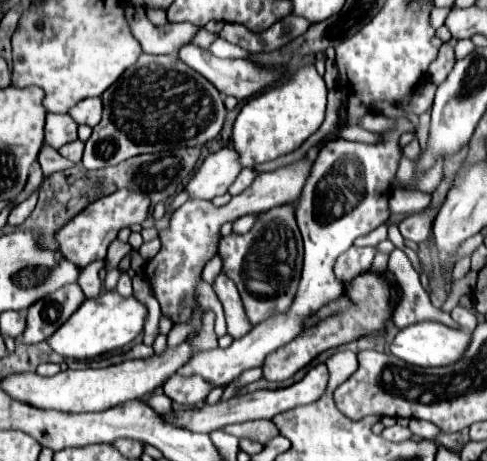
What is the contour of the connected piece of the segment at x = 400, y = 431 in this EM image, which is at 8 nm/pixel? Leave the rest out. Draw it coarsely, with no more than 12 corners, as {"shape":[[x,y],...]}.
{"shape":[[394,425],[382,431],[386,441],[406,441],[408,427]]}

